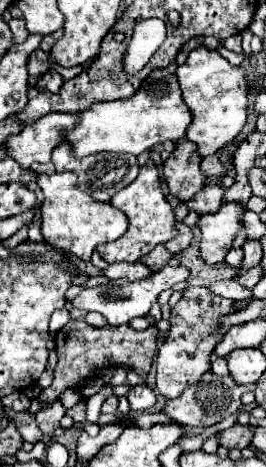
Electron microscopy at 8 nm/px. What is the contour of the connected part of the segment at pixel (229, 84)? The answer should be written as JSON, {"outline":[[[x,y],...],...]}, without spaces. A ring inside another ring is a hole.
{"outline":[[[197,47],[189,53],[187,61],[177,69],[179,85],[185,103],[193,111],[193,123],[187,129],[187,139],[197,143],[201,157],[217,153],[221,147],[233,143],[247,121],[247,87],[245,69],[231,65],[219,51]]]}

